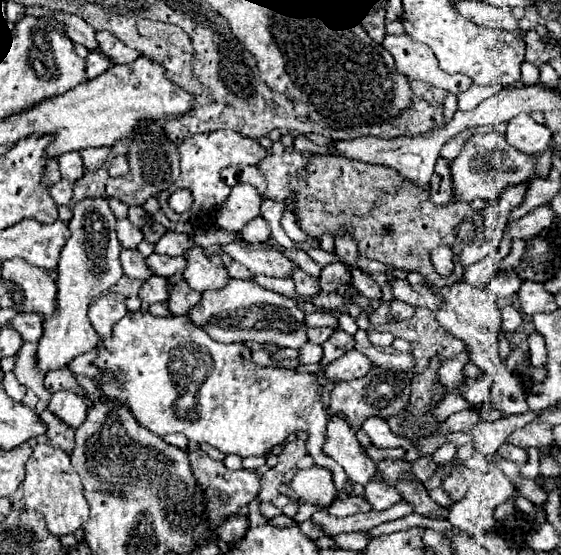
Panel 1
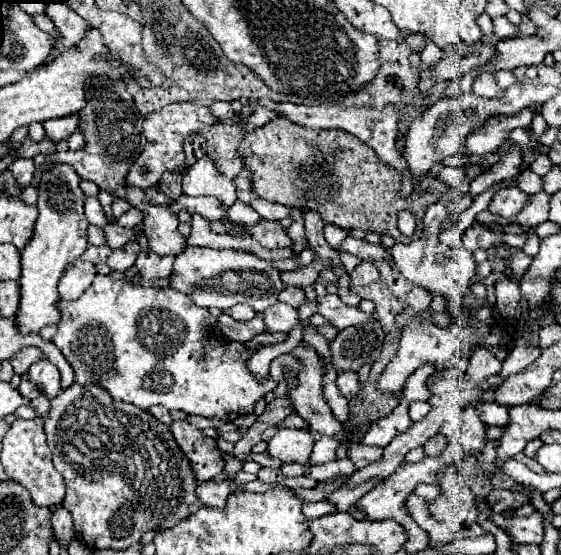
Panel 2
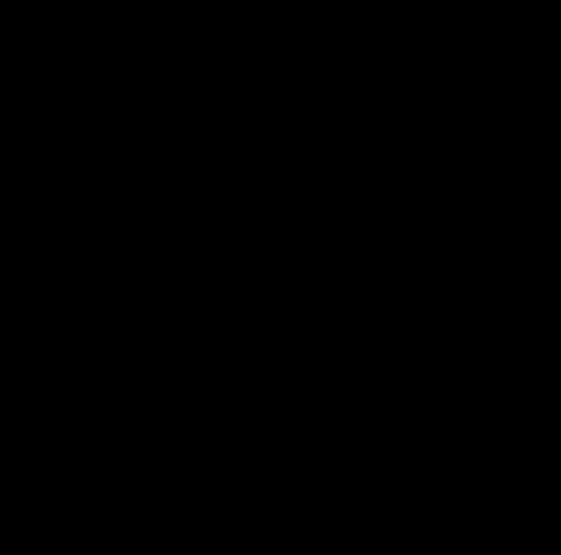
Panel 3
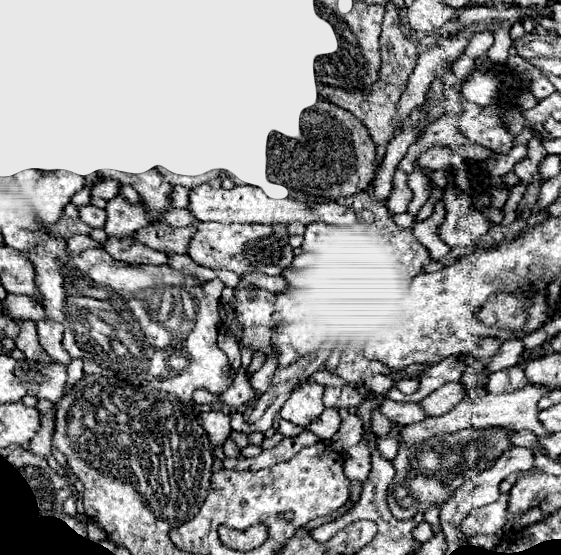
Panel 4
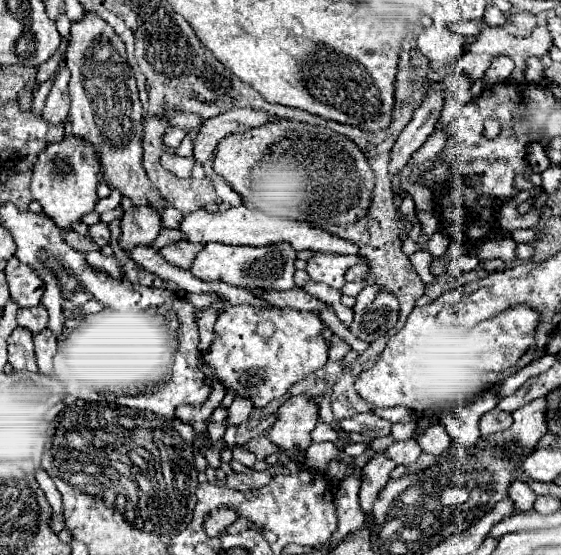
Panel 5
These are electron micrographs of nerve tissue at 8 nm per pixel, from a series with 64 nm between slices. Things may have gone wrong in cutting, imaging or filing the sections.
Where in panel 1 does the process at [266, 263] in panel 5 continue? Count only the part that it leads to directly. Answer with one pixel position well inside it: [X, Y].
[243, 313]

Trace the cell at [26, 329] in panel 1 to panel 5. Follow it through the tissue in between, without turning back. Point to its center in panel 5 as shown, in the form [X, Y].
[27, 289]

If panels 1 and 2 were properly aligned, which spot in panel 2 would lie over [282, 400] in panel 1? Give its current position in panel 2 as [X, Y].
[255, 366]

